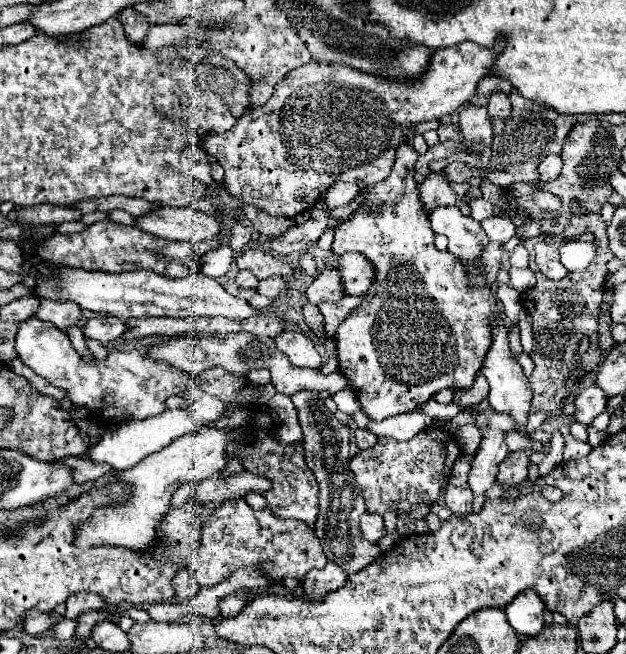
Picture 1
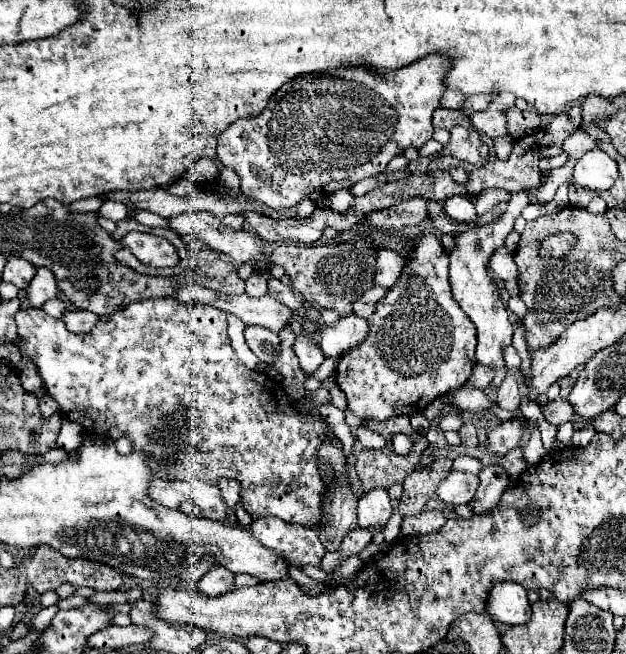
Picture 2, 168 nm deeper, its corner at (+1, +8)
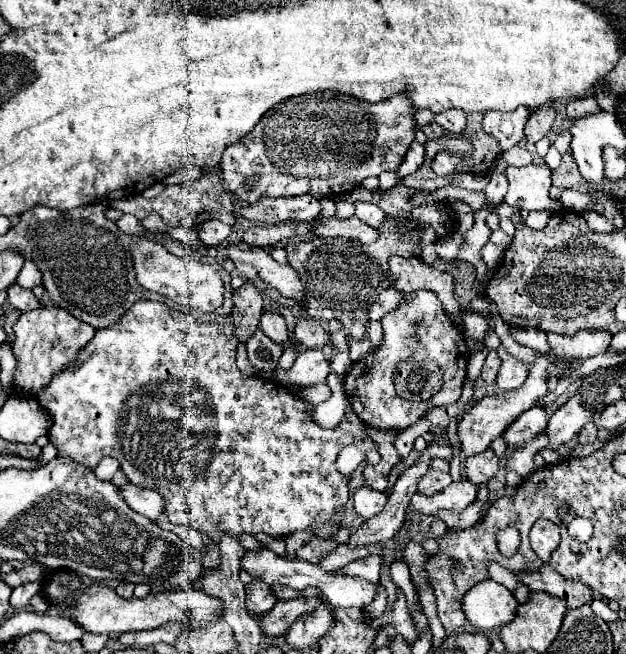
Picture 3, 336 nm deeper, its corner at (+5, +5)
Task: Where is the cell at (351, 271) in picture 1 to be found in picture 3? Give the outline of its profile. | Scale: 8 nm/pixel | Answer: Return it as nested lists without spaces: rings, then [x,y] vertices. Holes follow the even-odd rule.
[[[399,258],[389,260],[389,270],[393,272],[393,288],[399,292],[431,290],[443,304],[443,310],[461,310],[455,300],[455,278],[441,272],[419,258]]]

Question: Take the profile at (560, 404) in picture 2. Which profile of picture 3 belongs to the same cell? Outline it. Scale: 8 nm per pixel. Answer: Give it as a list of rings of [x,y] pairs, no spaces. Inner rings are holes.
[[[529,408],[527,412],[523,412],[515,422],[511,422],[507,428],[505,428],[505,434],[503,434],[503,440],[507,446],[513,446],[513,448],[519,448],[523,446],[523,442],[535,438],[537,434],[541,434],[545,430],[545,424],[547,424],[547,418],[545,418],[545,408]]]

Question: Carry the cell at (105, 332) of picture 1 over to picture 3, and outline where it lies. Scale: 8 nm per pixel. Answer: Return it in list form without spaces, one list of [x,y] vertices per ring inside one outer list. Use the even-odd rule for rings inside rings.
[[[41,306],[39,310],[21,314],[19,322],[13,326],[13,332],[15,340],[11,342],[11,348],[17,360],[17,370],[11,380],[13,392],[31,398],[35,398],[43,388],[47,388],[53,376],[73,366],[81,348],[85,348],[95,336],[95,330],[89,324],[77,320],[73,314],[59,306]]]

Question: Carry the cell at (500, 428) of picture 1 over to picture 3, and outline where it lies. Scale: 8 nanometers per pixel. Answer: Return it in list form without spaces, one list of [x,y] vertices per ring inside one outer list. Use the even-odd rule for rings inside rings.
[[[503,346],[497,348],[497,354],[501,358],[501,368],[499,368],[499,374],[497,374],[497,386],[501,390],[519,388],[529,376],[529,370],[531,370],[529,364],[523,364],[515,356],[511,356]]]

